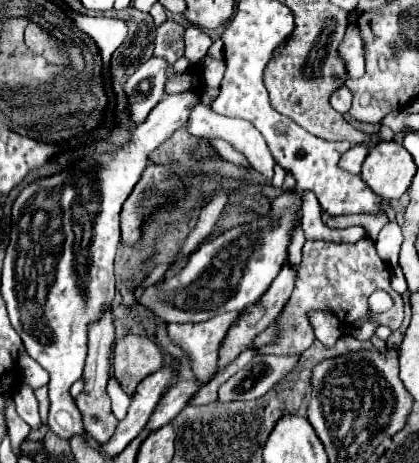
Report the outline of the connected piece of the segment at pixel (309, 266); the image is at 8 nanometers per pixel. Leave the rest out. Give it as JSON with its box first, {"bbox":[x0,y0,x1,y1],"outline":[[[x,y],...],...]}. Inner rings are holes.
{"bbox":[191,238,403,404],"outline":[[[361,238],[355,244],[337,244],[337,242],[305,242],[303,246],[303,262],[299,268],[299,274],[295,278],[295,290],[283,308],[283,312],[277,318],[277,336],[273,344],[253,348],[243,352],[243,356],[225,368],[223,374],[211,380],[211,384],[203,386],[197,396],[191,400],[191,404],[207,404],[217,398],[217,388],[233,376],[237,370],[241,370],[255,354],[303,354],[313,344],[313,328],[307,320],[309,310],[329,310],[333,312],[339,322],[345,320],[345,324],[353,324],[359,318],[369,318],[373,322],[389,326],[391,330],[397,330],[403,322],[403,298],[397,294],[389,284],[389,266],[377,256],[375,242],[371,238]],[[375,290],[385,290],[393,298],[393,308],[385,314],[372,315],[368,308],[368,298]]]}

